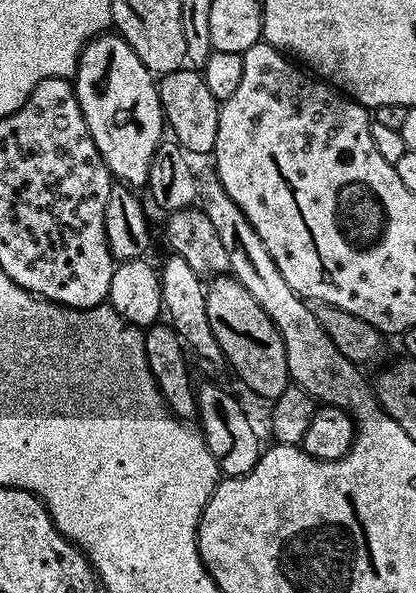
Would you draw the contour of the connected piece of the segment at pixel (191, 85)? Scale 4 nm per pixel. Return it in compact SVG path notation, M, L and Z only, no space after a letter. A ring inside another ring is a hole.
M191 67L175 69L159 78L158 88L167 128L175 141L180 144L181 149L192 155L211 154L216 148L218 139L220 102L214 99L214 95L210 95L210 87L206 87L203 72Z

